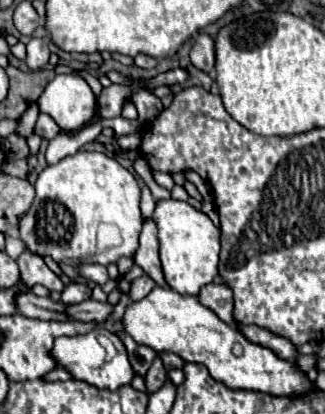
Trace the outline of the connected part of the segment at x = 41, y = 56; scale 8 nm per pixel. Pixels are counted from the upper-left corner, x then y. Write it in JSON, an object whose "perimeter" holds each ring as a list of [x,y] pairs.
{"perimeter":[[[31,37],[31,41],[27,43],[25,63],[27,63],[29,69],[41,69],[49,63],[49,47],[47,47],[45,39]]]}

